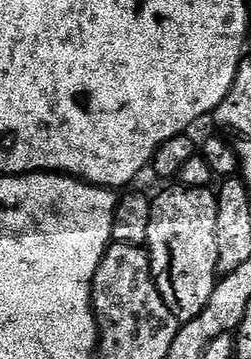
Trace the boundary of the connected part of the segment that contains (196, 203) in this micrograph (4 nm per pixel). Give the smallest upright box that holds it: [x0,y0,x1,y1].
[145,187,217,325]

